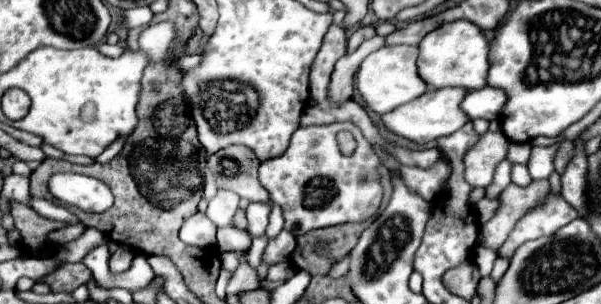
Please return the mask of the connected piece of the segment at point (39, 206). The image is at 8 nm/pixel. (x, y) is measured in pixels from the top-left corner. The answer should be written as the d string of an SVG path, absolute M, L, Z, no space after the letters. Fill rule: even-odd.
M31 198L31 208L35 212L39 212L41 216L45 216L45 218L59 220L59 222L67 222L67 224L79 224L79 218L75 214L71 214L69 210L59 208L53 202L47 202L43 198Z

